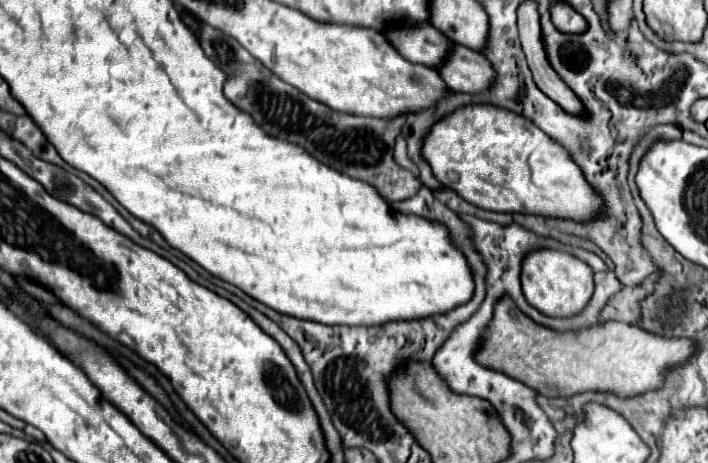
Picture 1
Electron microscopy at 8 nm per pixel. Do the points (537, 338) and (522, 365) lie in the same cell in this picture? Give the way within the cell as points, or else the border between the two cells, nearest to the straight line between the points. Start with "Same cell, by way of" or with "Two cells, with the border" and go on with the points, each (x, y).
Same cell, by way of (526, 347), (514, 358)

